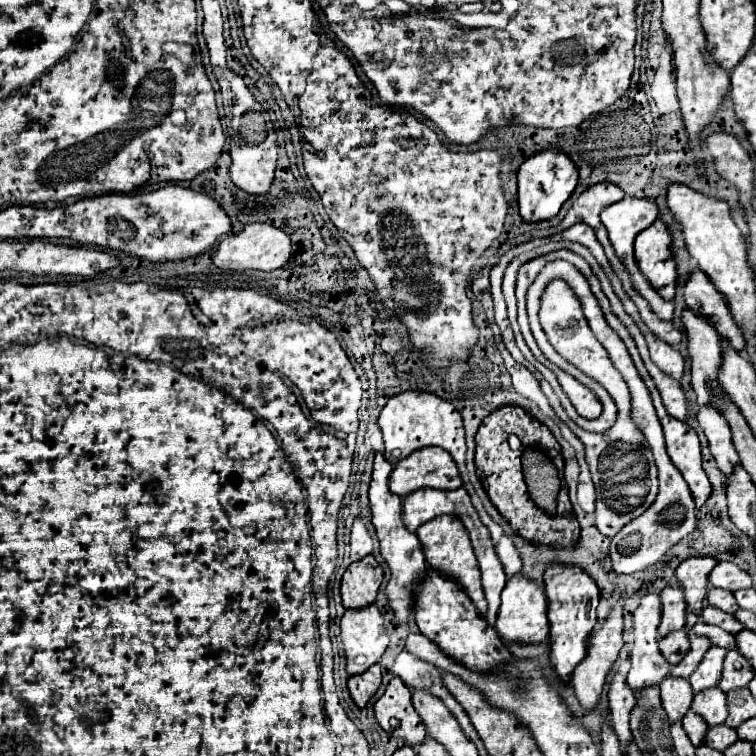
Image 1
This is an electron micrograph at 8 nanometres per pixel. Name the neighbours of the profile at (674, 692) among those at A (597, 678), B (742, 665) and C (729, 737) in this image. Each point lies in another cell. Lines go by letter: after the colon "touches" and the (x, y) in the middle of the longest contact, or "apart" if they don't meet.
A: apart
B: apart
C: apart

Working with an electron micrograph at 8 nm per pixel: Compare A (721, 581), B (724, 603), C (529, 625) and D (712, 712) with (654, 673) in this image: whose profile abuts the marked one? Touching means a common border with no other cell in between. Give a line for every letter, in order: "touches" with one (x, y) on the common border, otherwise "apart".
A: apart
B: apart
C: apart
D: apart

